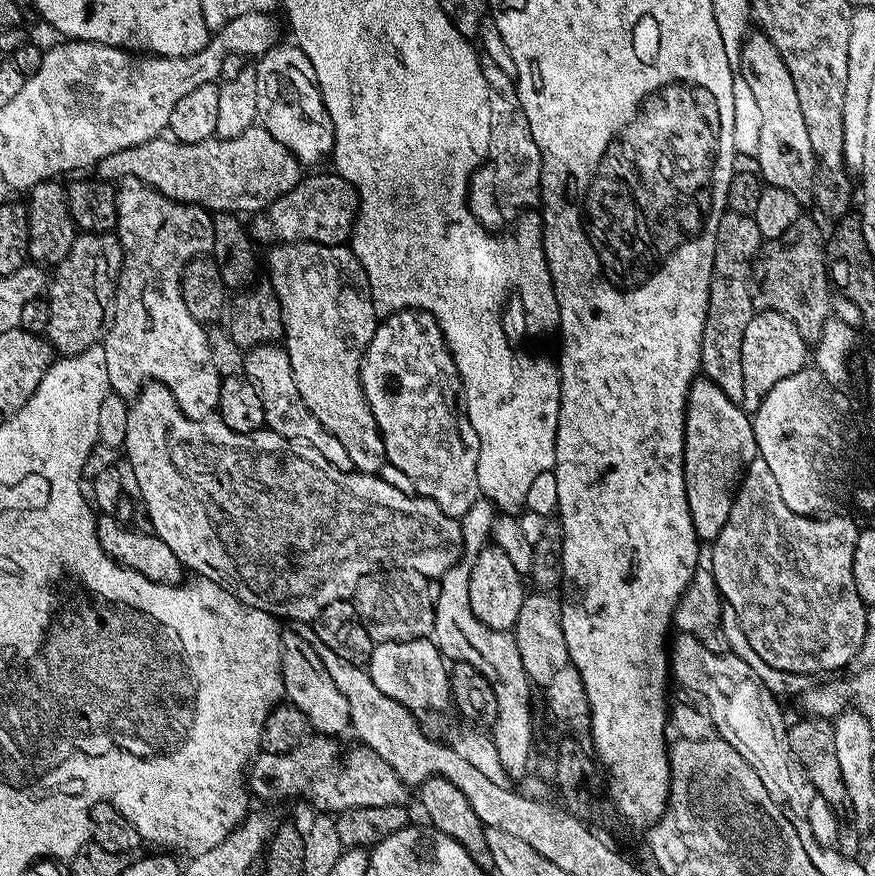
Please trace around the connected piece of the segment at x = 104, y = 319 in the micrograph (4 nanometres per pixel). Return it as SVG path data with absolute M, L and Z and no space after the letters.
M85 232L77 235L70 254L55 265L46 288L49 324L46 339L61 357L77 356L82 350L103 341L114 307L116 281L124 251L119 236L109 232Z

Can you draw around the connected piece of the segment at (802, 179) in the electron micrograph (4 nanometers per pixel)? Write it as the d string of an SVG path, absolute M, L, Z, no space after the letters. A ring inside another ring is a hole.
M763 32L745 35L738 53L738 75L746 78L754 94L754 103L762 114L762 127L758 137L756 158L765 185L786 190L802 206L813 203L816 194L816 159L810 146L810 134L806 134L806 121L802 118L802 105L798 102L798 90L794 90L794 78L786 70L786 62L778 54L774 42Z

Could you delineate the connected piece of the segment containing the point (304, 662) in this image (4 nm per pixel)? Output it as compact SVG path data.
M294 630L280 633L280 673L284 679L284 696L287 703L294 705L302 714L306 714L309 725L319 735L339 737L339 732L348 732L350 718L350 702L342 690L338 690L336 680L330 678L322 658L318 658L316 644L312 640L302 639Z

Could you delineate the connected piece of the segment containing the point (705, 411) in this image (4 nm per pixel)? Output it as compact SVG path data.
M706 378L693 380L688 391L688 408L684 411L684 481L697 540L711 542L722 534L744 471L757 456L752 416L737 401L726 398L714 382Z

